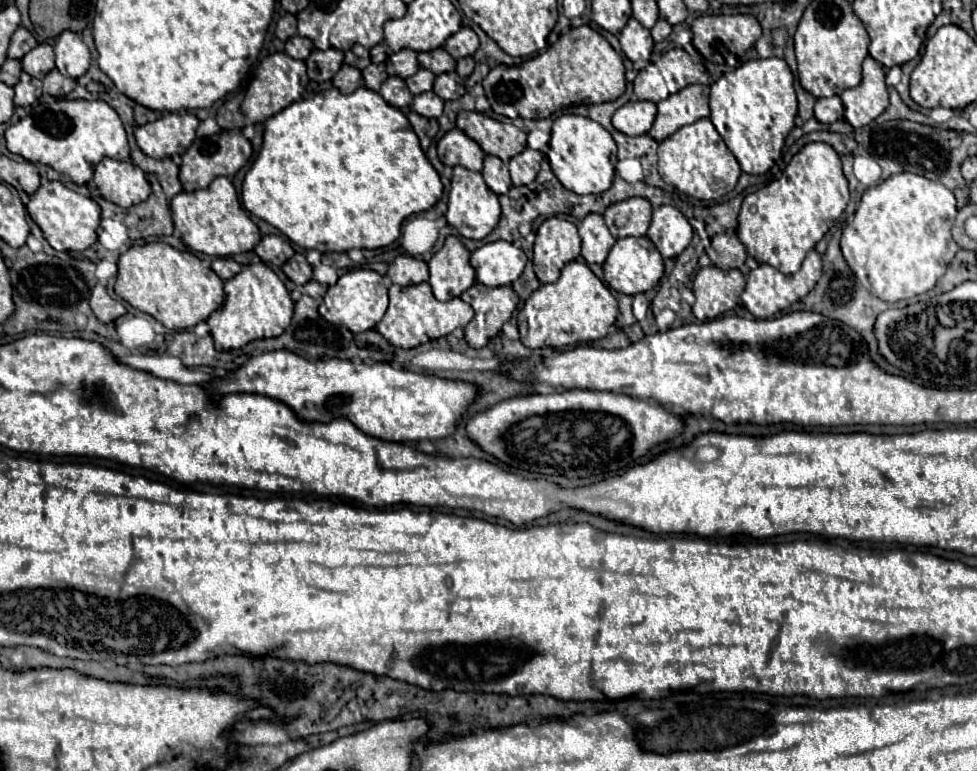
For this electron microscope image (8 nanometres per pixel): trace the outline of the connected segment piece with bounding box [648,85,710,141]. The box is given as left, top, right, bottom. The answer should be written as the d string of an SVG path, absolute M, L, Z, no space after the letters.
M688 85L678 93L670 95L668 99L660 101L658 115L652 123L652 129L648 131L650 137L662 141L680 127L690 125L702 117L708 117L710 115L708 95L710 95L708 85Z

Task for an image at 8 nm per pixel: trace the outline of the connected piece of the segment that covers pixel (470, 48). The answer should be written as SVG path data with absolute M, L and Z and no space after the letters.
M462 27L458 33L454 33L444 49L454 57L454 59L462 59L466 55L474 55L474 51L478 49L478 35L470 29L470 27Z

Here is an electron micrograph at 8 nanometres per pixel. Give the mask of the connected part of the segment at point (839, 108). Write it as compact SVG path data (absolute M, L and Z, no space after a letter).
M838 95L834 97L828 97L828 99L816 99L816 107L814 107L814 117L820 121L820 123L834 123L842 117L844 113L844 105L840 101Z

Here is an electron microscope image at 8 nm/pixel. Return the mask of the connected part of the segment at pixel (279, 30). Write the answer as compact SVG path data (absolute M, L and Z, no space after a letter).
M284 15L278 23L276 23L276 37L286 41L290 39L292 35L296 35L296 17L294 15Z

